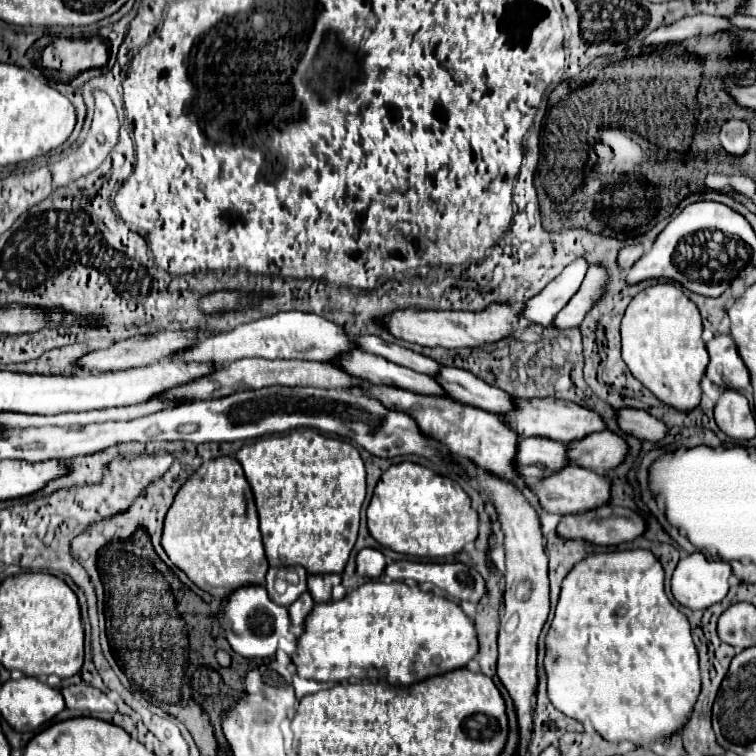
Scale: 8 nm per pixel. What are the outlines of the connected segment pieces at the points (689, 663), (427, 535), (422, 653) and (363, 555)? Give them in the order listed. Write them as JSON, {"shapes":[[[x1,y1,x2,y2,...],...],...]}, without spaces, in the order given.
{"shapes":[[[623,550,623,552,595,554,595,556,579,562,579,566,575,566,575,570,571,570,571,574,567,574,567,578,563,580,563,590,561,590,561,596,557,602,555,618,553,618,549,634,545,638,543,666,545,666,545,674,547,674,547,698,551,700,551,704,561,714,575,718,583,726,589,724,593,730,597,730,597,734,603,740,607,740,611,744,631,742,635,746,651,746,653,742,661,742,661,740,667,740,675,734,681,734,681,730,685,728,685,724,691,718,693,706,695,706,695,702,699,698,699,690,701,690,699,654,697,654,697,648,695,648,693,638,691,638,689,620,685,614,681,614,669,602,669,598,663,590,663,568,661,568,659,560,649,550]],[[401,462,391,466,377,482,367,508,367,526,381,546,399,554,417,558,447,558,461,552,467,542,477,540,479,518,471,508,469,496,455,480,439,476,419,464]],[[365,582,343,600,315,606,293,658,301,678,341,682,351,676,411,686,447,670,465,668,479,654,477,632,461,606,403,582]],[[365,548,357,556,357,572,361,576,369,578,379,578,385,572,385,558,379,550,375,548]]]}

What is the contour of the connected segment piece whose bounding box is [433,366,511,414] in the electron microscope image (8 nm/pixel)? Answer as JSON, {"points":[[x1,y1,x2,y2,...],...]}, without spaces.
{"points":[[441,366,433,380,445,390,445,394,449,394,449,398,455,398,457,402,471,404,493,414,511,410,511,396,507,392,483,382,467,370]]}

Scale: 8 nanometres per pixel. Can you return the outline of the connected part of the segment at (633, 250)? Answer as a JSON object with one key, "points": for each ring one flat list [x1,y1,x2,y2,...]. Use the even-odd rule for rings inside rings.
{"points":[[631,244,631,246,621,248,621,250,619,250,619,256,617,256,617,264,619,264,619,268,621,268,621,270,631,268,631,266,637,262,637,258,639,258,641,254,643,254,643,248,637,246,637,244]]}

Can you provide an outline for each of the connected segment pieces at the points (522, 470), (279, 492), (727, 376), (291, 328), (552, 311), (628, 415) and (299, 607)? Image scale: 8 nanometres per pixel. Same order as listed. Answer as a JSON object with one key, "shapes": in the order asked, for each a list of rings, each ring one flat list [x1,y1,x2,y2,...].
{"shapes":[[[523,438,517,444,515,468,523,480,539,480,565,466,565,444,549,438]],[[295,430,247,444,235,458,243,466,245,478,253,490,269,566,299,564,309,574,341,574,357,540,359,512,365,500,365,466,357,448,347,444,347,440,329,438,317,430]],[[719,334,709,340,707,350,711,356,707,378,711,382,729,390,745,390,749,386,749,370,729,334]],[[279,312,271,318,261,318,251,324,237,326,231,332,209,336,183,352,171,356,171,360,179,360,185,364,215,364,223,366,225,362,241,360,241,358,261,358,261,356,287,356,297,360,331,360,341,352,351,350,349,336,341,330,341,326,317,316,317,314,303,314,303,312]],[[583,258,571,262,553,282,549,282,537,296,523,302,519,312,521,318,529,320,531,324,547,326,551,318,569,302,569,298,579,290,587,272,587,262]],[[623,406,617,408,615,412,617,412,617,424,625,434,631,434,641,440,653,440,653,442,661,440,667,434,667,426,645,410]],[[303,594,303,598,295,600,291,606,289,606,289,614,291,614,291,624,293,626,303,626,305,624,305,618,311,614,315,602,311,598,311,594]]]}

